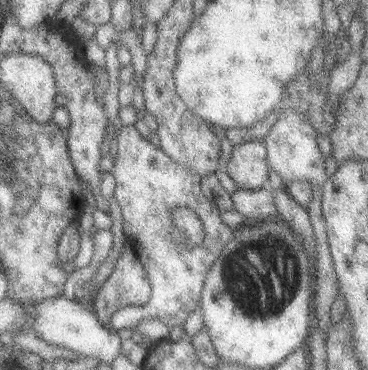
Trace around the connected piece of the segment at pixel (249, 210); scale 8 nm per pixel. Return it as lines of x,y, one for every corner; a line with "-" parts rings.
265,186
260,189
237,188
231,196
233,210
254,222
271,220
278,217
271,189

